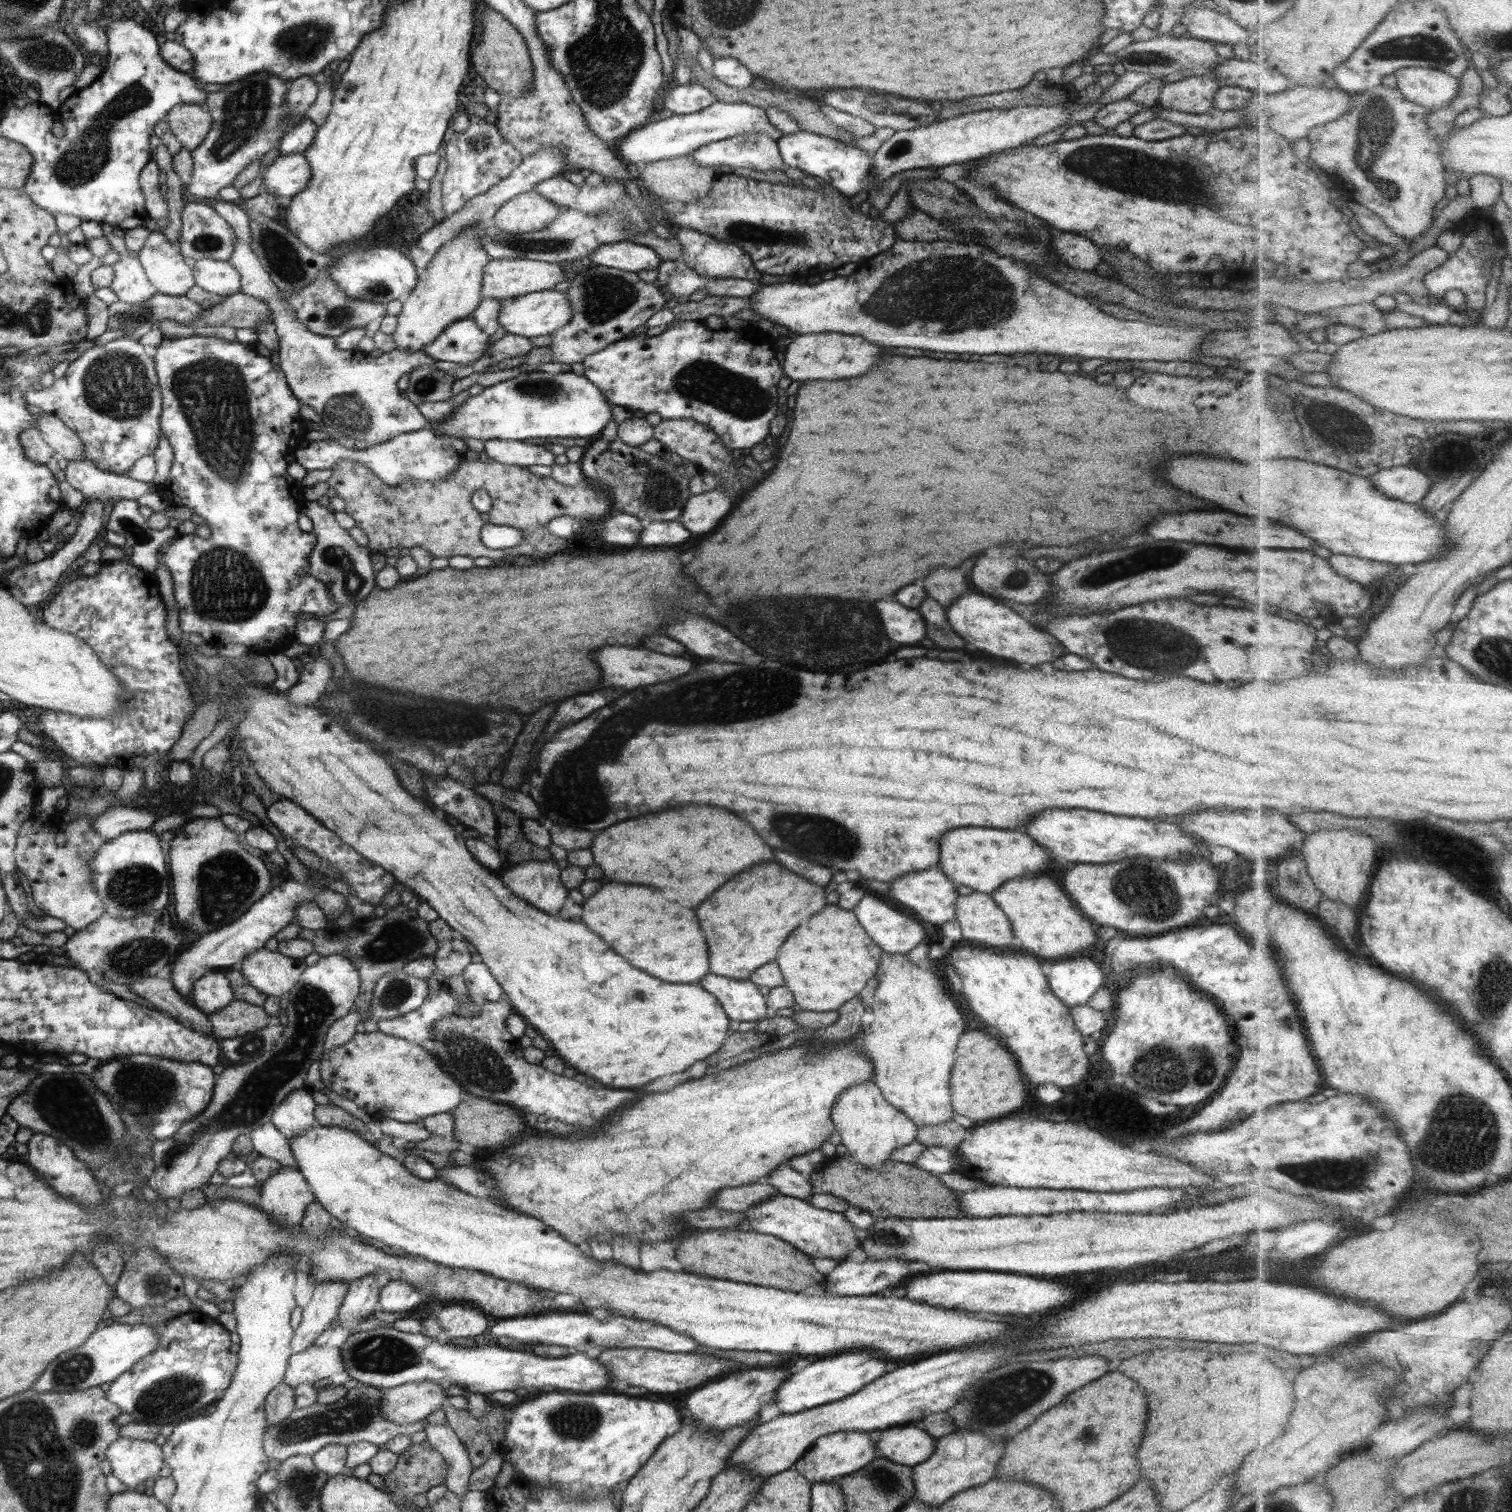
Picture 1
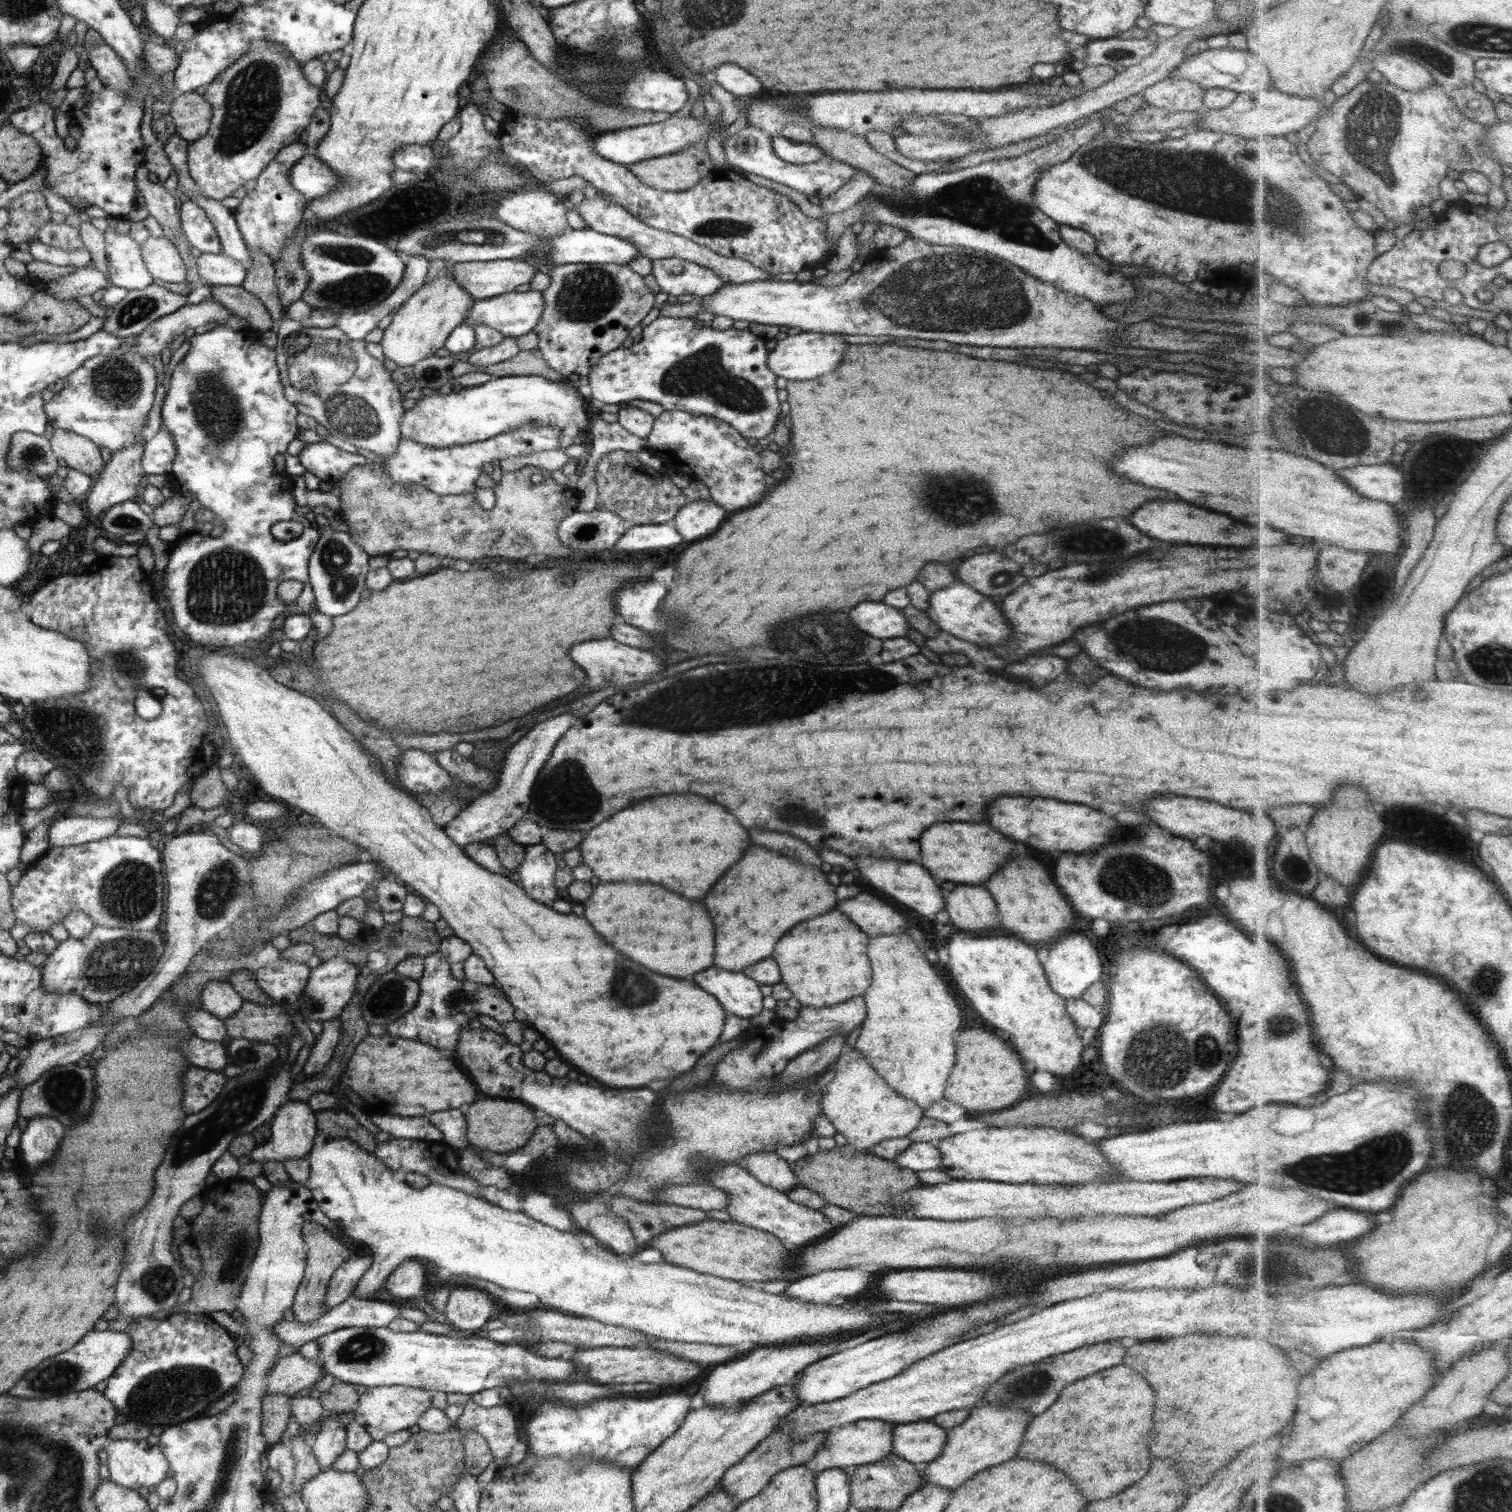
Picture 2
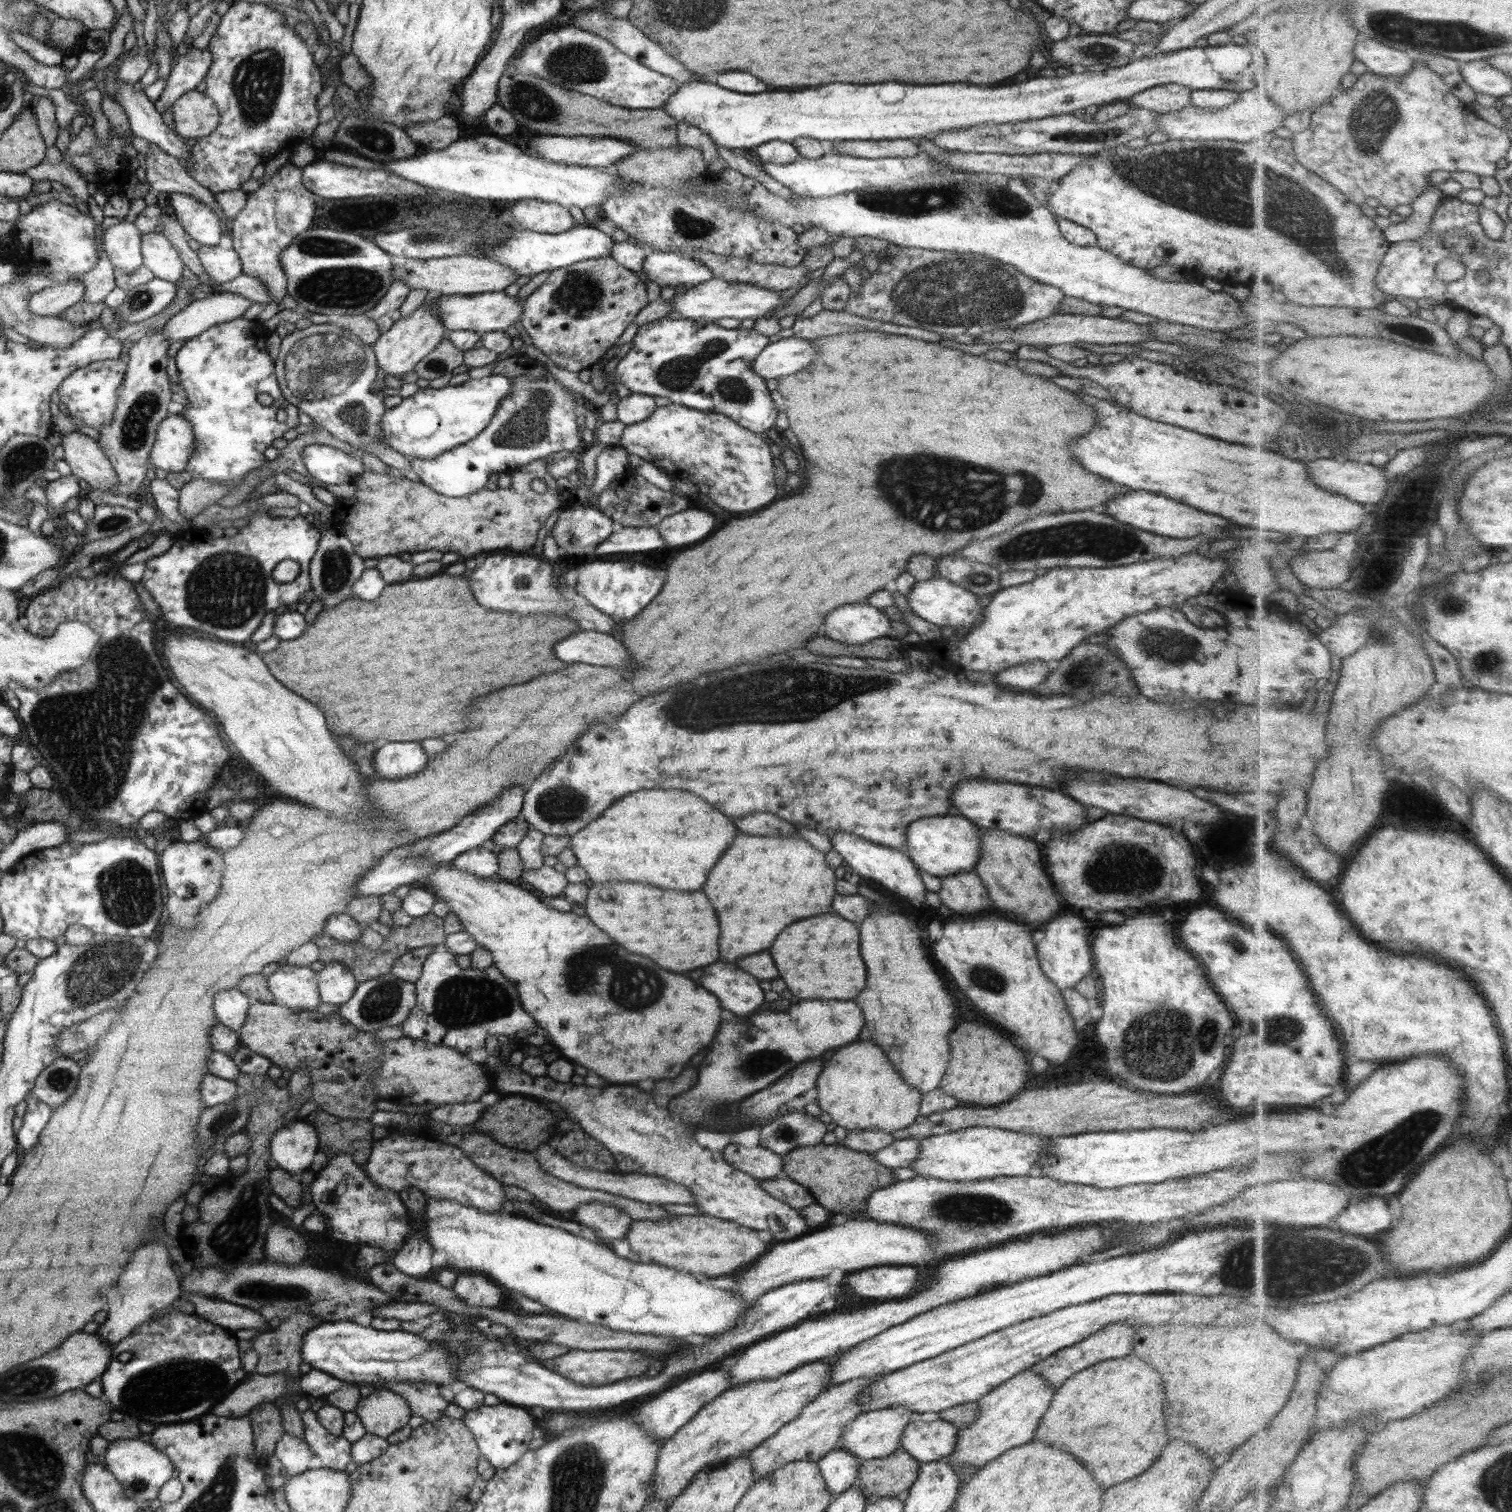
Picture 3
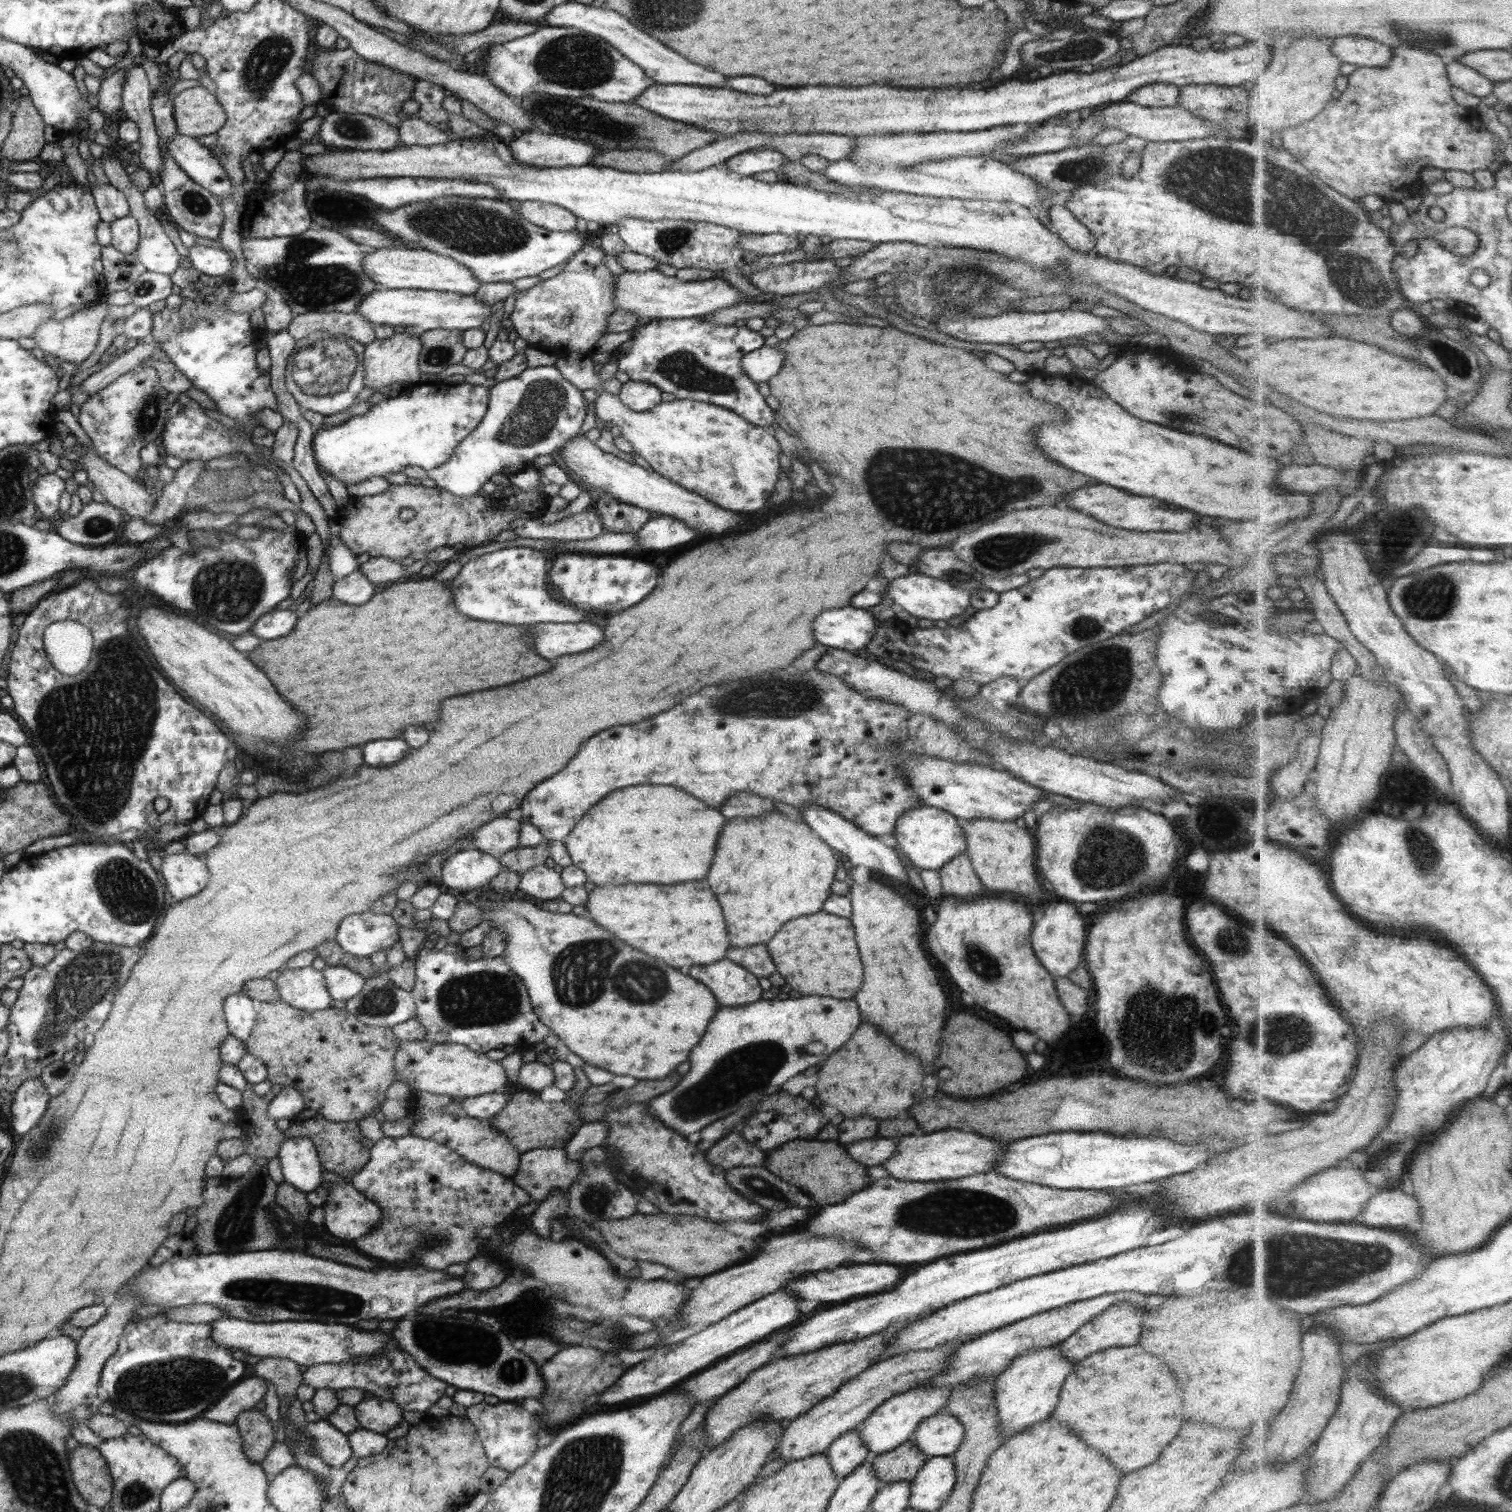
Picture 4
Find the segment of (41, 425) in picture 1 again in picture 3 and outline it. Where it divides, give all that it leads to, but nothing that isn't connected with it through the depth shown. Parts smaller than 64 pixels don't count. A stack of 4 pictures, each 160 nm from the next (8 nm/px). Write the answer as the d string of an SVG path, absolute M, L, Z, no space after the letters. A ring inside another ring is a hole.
M80 431L64 433L61 439L63 459L71 467L74 477L104 492L119 484L119 476L111 459L96 440Z

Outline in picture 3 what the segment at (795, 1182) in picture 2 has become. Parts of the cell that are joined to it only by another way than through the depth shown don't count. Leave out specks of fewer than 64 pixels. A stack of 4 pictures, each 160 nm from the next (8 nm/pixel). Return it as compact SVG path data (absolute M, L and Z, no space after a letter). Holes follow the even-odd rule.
M735 1141L721 1152L724 1160L736 1170L748 1173L757 1179L787 1177L781 1155L761 1147L744 1147Z

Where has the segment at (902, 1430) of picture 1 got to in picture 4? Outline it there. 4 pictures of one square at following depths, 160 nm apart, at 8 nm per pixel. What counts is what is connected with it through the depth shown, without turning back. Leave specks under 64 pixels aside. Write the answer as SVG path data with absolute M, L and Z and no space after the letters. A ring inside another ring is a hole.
M937 1413L924 1419L916 1429L912 1442L928 1456L954 1455L962 1444L964 1425L951 1414Z

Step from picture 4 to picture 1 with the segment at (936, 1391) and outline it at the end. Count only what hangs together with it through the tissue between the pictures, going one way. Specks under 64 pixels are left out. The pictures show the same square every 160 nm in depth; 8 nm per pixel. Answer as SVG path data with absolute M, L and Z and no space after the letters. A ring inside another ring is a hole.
M844 1431L821 1436L808 1452L794 1464L798 1472L812 1483L836 1481L839 1477L852 1474L872 1462L878 1455L874 1446L874 1431Z

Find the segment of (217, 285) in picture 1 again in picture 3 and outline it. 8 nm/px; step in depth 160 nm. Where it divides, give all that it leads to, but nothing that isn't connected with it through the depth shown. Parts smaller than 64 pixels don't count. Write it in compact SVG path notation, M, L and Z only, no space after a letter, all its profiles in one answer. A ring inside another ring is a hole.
M200 244L197 255L208 276L218 285L243 274L239 254L234 249Z

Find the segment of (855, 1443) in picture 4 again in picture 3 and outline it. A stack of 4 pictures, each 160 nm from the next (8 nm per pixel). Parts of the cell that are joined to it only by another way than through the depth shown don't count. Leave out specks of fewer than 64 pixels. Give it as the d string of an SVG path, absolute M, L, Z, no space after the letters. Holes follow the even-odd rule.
M835 1449L817 1462L820 1474L833 1496L843 1493L857 1483L860 1461L852 1452Z

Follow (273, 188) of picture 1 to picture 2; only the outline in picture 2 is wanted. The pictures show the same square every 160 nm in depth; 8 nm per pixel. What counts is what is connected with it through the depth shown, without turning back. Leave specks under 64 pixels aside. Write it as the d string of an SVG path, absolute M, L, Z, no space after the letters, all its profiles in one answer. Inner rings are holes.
M304 155L294 163L289 177L292 186L308 200L322 198L341 186L341 176L316 155Z

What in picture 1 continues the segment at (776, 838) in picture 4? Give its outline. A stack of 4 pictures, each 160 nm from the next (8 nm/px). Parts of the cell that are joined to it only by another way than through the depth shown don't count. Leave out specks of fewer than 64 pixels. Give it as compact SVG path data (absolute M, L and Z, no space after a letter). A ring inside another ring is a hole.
M762 862L740 872L696 908L708 940L710 970L718 976L748 979L757 968L778 958L778 948L802 918L810 918L824 906L825 888L776 862Z

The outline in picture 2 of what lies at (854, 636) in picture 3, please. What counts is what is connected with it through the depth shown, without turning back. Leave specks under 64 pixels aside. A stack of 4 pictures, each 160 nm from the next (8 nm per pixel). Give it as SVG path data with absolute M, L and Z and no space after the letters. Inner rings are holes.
M882 602L858 604L850 610L852 624L874 638L907 638L910 626L902 609L888 606Z

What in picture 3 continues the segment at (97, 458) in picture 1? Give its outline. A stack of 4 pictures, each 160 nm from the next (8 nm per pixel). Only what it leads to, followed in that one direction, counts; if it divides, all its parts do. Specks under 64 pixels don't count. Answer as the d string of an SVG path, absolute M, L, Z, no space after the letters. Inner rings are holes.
M126 358L98 361L78 368L59 388L58 398L68 409L68 414L58 414L55 417L57 432L71 433L78 431L80 426L91 426L99 430L107 427L115 419L116 408L119 407L119 388L122 388L127 378Z

